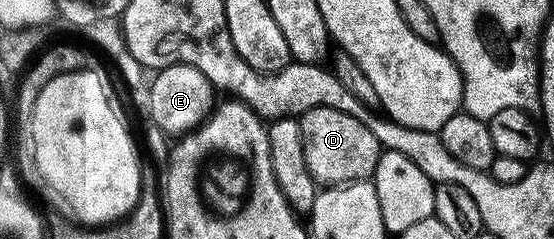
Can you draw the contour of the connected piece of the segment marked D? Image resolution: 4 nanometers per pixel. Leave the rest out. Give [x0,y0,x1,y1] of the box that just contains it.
[298,108,380,186]

